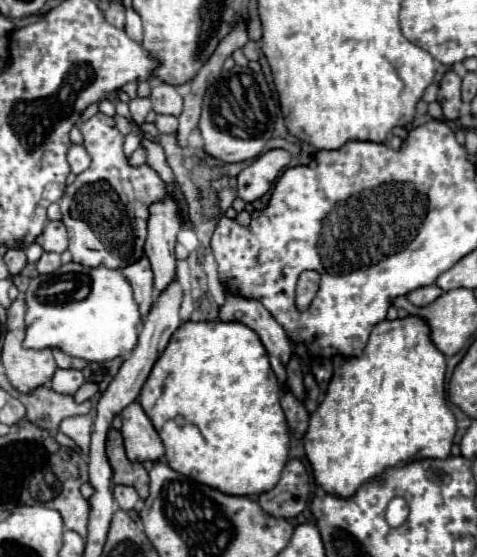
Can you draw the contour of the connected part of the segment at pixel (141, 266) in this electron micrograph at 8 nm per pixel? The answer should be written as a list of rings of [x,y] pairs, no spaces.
[[[147,257],[125,267],[121,273],[133,289],[133,297],[135,297],[135,303],[139,305],[141,319],[145,319],[149,315],[153,303],[155,303],[155,297],[157,297],[157,293],[153,289],[153,271],[151,271]]]

